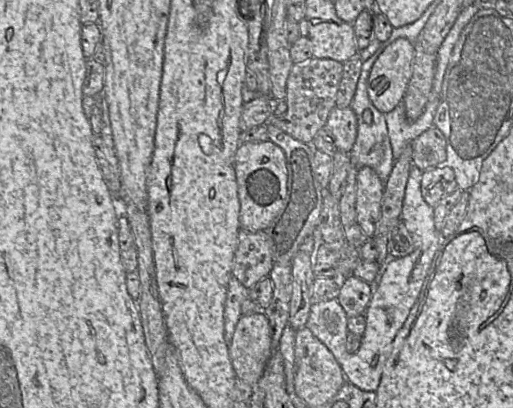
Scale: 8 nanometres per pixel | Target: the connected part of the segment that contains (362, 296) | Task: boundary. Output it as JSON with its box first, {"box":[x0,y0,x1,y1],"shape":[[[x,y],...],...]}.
{"box":[337,275,374,317],"shape":[[[350,275],[343,280],[337,301],[348,317],[364,314],[372,297],[374,284]]]}

